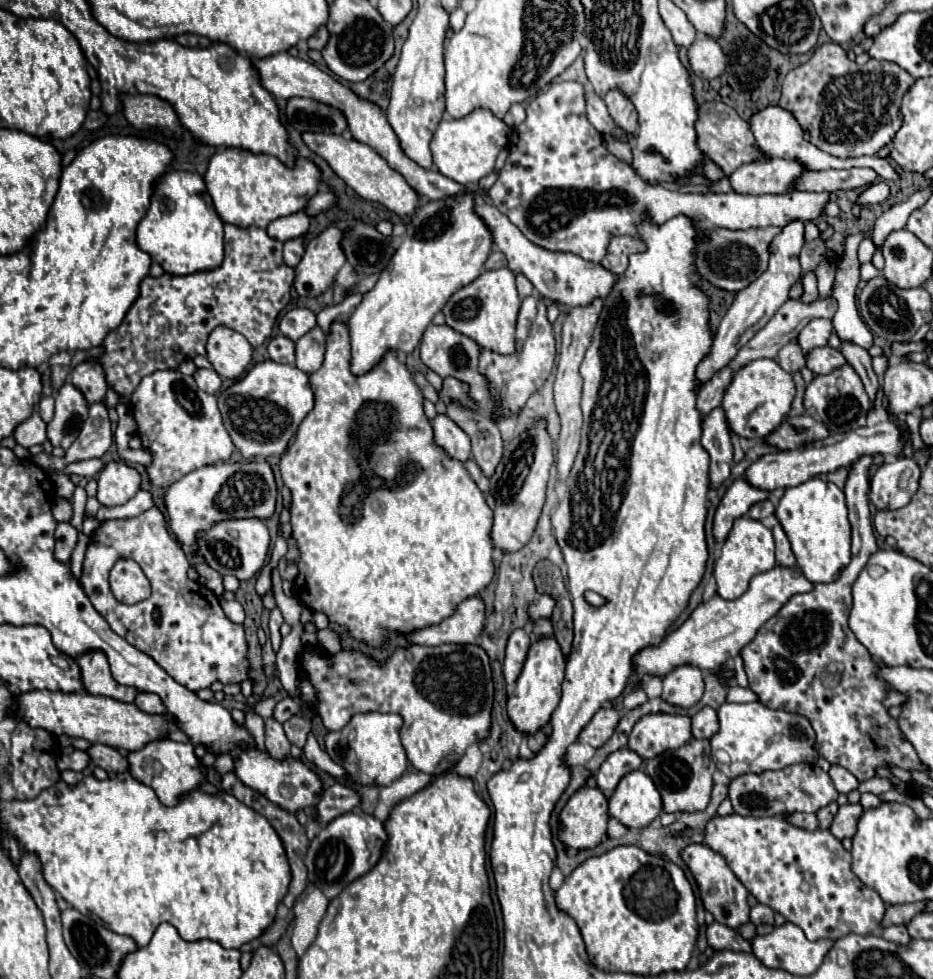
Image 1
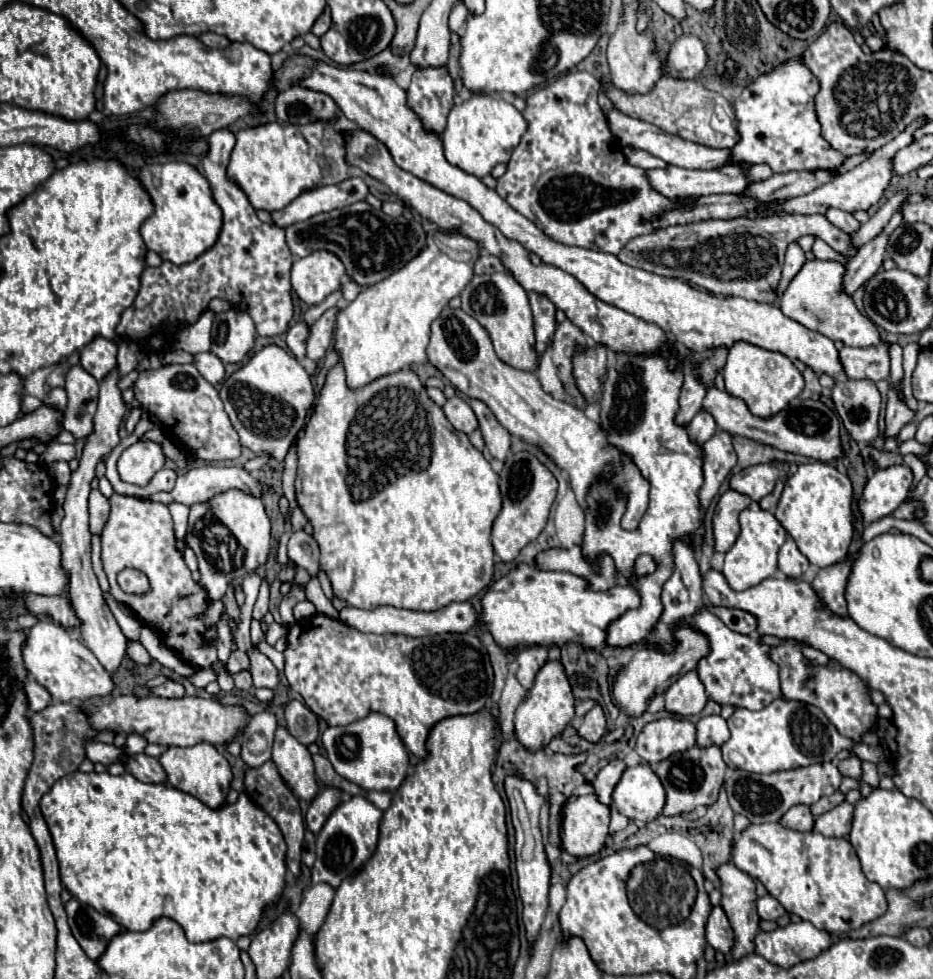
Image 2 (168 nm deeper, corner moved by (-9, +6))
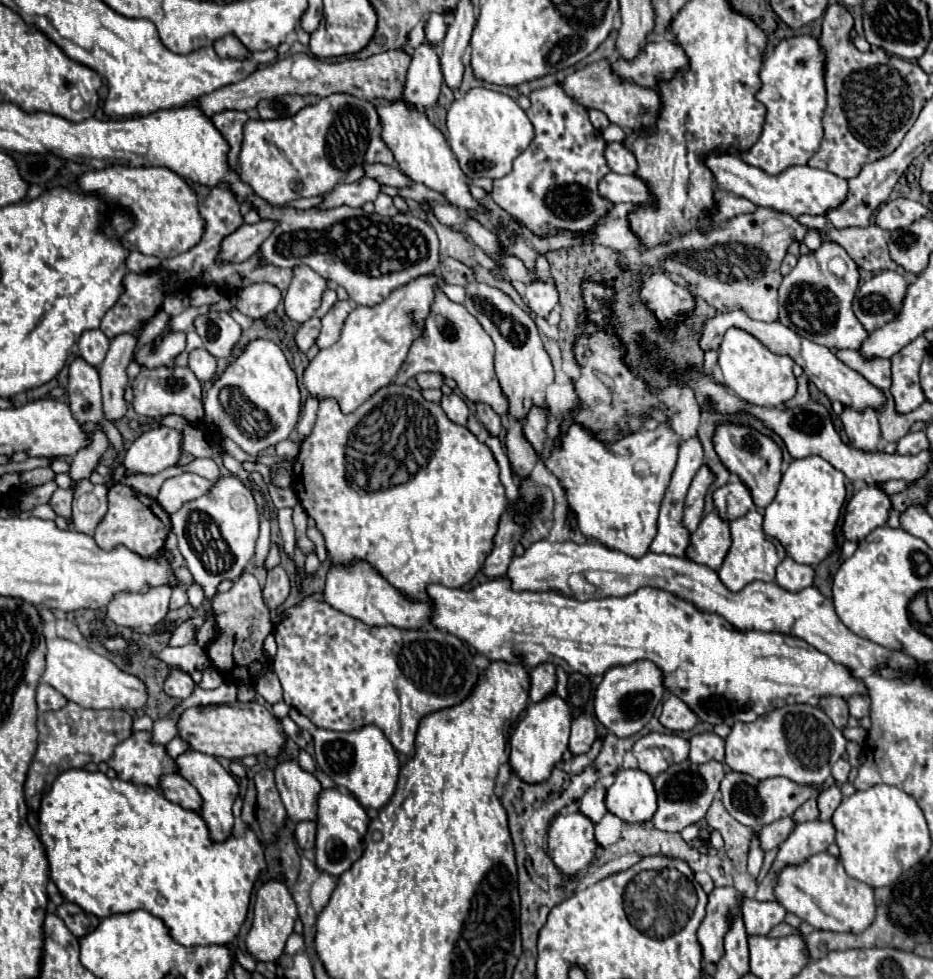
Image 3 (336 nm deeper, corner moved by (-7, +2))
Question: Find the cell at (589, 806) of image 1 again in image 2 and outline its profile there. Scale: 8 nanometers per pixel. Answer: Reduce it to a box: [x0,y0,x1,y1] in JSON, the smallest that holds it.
[559,793,609,859]

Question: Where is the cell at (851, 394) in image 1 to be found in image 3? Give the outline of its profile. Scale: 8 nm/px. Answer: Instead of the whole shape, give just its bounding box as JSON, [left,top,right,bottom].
[841,407,881,451]

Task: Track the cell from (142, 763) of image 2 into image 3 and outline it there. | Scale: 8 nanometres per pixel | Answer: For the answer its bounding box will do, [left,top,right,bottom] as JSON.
[157,773,201,811]

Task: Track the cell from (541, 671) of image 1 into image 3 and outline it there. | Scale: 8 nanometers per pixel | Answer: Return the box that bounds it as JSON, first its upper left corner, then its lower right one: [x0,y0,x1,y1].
[511,693,573,781]

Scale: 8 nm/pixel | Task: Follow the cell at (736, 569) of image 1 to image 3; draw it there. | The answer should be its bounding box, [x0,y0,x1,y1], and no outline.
[719,511,787,593]

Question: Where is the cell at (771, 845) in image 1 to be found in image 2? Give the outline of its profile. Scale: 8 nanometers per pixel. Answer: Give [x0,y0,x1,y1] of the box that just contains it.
[731,823,887,933]

